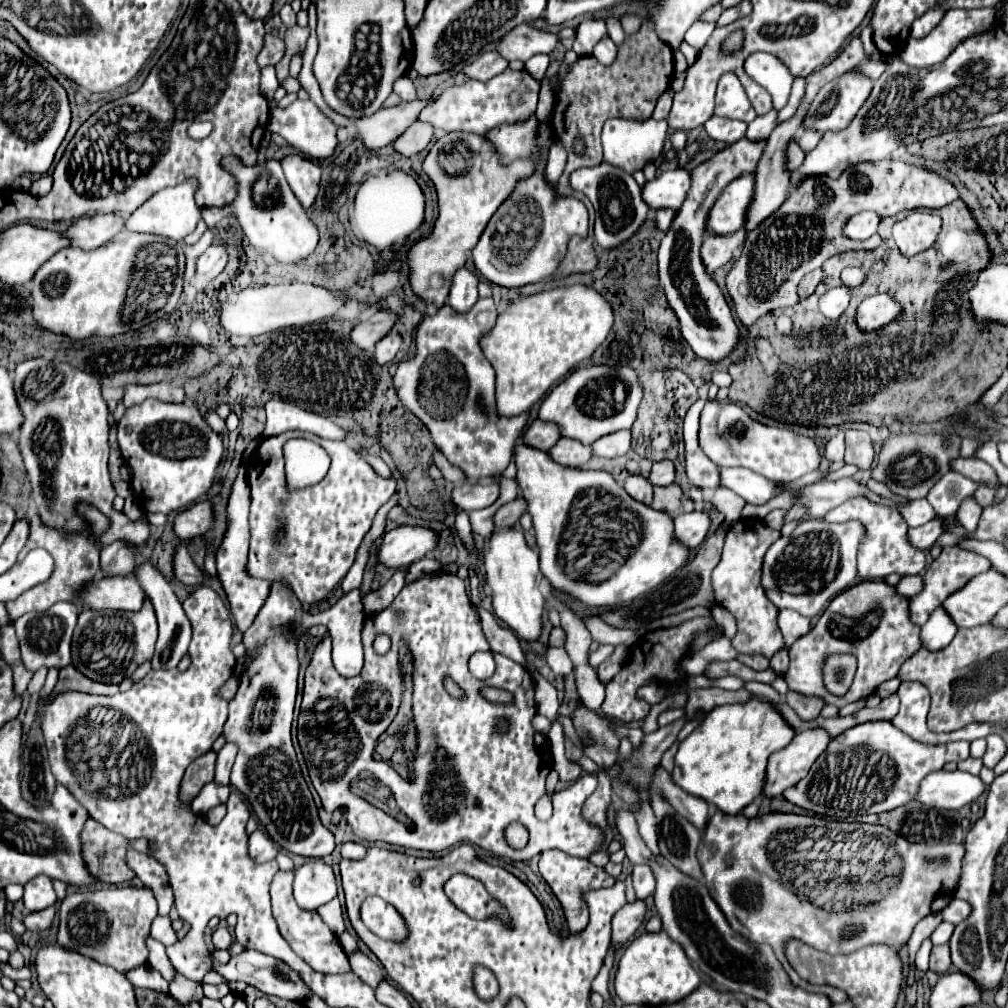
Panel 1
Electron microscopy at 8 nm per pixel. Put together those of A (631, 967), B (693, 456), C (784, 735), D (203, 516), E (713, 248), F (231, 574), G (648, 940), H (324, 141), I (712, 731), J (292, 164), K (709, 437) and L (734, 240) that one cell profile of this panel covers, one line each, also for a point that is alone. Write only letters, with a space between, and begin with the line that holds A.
A G
B
C I
D
E L
F
H
J
K

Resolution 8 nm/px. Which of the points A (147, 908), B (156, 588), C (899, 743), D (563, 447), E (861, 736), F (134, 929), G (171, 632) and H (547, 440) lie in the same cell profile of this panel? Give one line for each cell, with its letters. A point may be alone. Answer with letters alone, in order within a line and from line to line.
A F
B G
C E
D
H

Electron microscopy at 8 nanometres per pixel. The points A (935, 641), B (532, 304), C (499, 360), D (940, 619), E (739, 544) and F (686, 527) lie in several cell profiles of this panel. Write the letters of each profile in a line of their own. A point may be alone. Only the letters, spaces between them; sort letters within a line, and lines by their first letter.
A D
B C
E
F

